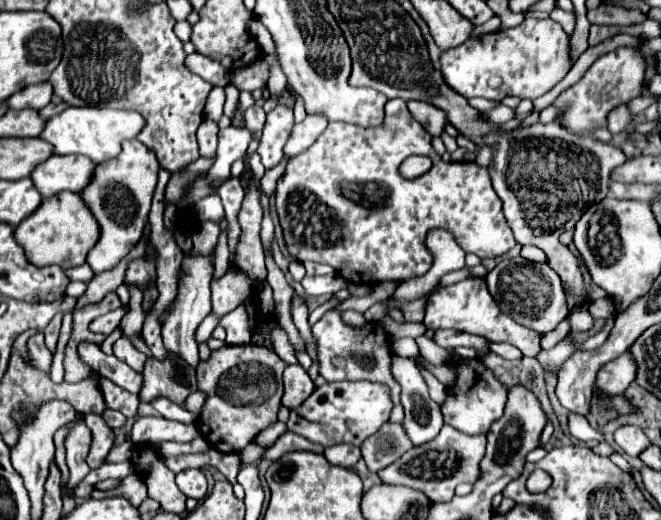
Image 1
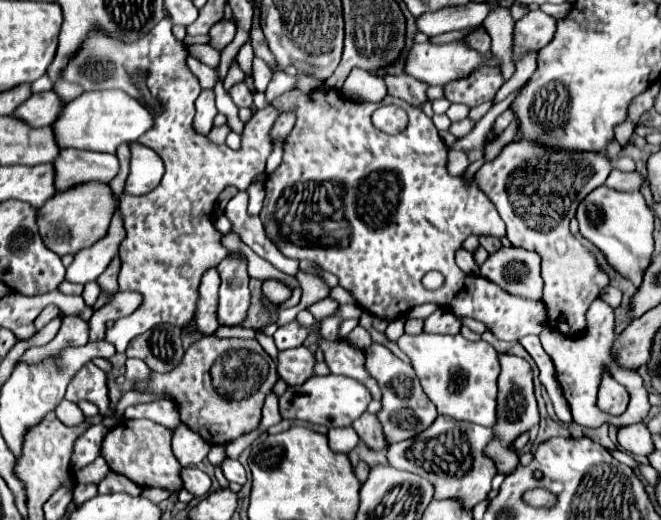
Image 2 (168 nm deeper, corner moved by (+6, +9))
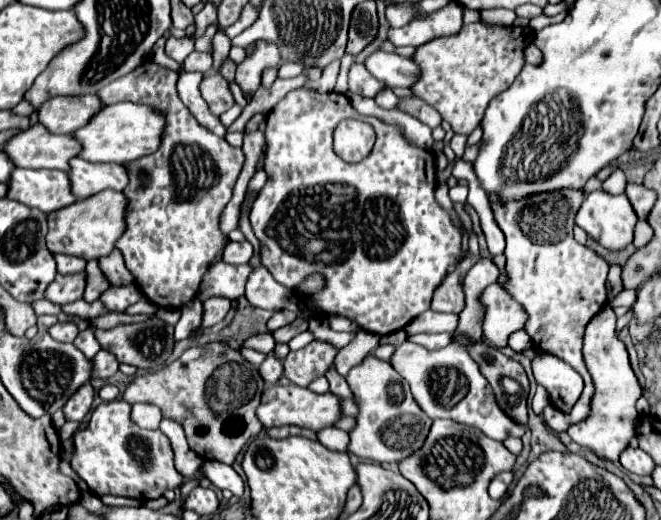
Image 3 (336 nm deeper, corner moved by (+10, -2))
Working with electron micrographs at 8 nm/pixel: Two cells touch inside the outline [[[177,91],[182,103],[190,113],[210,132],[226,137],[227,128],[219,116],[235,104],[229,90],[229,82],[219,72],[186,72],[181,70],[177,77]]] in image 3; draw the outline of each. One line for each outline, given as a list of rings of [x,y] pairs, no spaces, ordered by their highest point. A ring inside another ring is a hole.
[[[181,70],[177,77],[179,98],[199,124],[204,125],[210,132],[216,133],[218,137],[226,137],[227,128],[223,126],[219,116],[212,114],[208,103],[205,103],[200,93],[200,84],[204,75],[202,72]]]
[[[210,71],[203,76],[200,93],[212,114],[216,116],[225,113],[235,104],[233,94],[229,90],[229,82],[219,72]]]

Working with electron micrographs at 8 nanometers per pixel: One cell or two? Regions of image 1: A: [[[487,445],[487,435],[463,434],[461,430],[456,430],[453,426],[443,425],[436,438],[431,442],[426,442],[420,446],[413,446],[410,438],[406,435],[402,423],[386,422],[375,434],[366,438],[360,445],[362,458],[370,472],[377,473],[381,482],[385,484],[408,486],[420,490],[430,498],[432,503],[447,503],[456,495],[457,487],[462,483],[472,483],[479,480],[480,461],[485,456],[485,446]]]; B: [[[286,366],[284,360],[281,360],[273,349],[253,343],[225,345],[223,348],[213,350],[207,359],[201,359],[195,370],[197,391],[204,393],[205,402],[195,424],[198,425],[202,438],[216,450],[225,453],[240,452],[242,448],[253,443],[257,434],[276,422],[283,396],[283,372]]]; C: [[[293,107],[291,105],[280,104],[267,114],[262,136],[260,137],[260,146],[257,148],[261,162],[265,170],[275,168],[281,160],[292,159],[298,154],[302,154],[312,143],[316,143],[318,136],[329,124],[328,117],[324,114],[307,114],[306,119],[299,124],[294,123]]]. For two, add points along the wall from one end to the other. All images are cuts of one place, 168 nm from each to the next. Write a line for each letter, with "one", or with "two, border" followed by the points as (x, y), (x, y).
A: two, border (413, 447), (410, 447), (394, 461), (376, 472)
B: one
C: two, border (295, 124), (291, 128), (283, 146), (282, 155), (284, 157)

